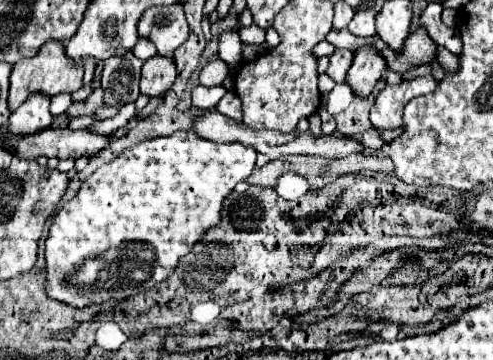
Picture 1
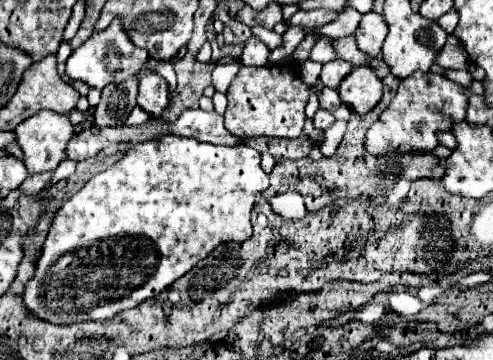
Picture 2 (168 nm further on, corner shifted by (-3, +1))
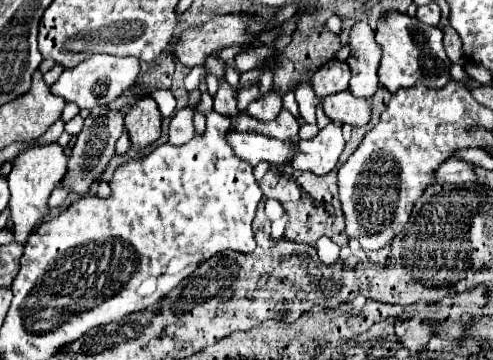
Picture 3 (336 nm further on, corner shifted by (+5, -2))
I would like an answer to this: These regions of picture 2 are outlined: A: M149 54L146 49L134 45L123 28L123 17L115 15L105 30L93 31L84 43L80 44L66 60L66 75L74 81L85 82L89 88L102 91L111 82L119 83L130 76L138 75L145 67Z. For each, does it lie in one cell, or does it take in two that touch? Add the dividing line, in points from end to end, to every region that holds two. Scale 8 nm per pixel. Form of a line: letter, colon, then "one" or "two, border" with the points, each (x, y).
A: one

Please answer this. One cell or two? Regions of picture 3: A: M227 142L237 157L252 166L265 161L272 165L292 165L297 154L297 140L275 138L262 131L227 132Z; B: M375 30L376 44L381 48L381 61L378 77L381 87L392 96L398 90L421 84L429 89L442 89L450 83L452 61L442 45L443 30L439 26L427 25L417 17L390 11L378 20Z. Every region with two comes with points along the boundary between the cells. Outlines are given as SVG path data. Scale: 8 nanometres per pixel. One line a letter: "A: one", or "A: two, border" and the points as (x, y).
A: one
B: one

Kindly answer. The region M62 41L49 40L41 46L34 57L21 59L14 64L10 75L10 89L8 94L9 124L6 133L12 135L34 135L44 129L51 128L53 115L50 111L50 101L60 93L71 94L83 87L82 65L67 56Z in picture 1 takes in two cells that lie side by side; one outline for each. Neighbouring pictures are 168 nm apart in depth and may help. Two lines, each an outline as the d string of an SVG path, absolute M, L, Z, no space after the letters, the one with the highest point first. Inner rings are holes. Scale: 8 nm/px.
M49 40L41 46L34 57L21 59L14 64L13 72L10 75L10 89L8 94L8 111L14 113L22 103L33 93L41 93L49 98L60 93L71 94L83 87L82 65L67 56L64 50L65 43L62 41Z
M33 93L9 116L6 133L12 135L34 135L51 128L53 115L50 111L51 98Z

